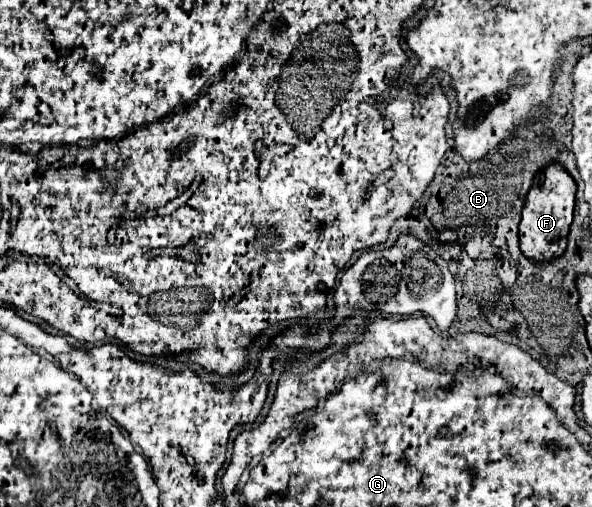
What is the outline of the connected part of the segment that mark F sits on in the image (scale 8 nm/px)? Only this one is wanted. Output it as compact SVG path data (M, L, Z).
M550 162L542 170L542 180L534 180L522 208L520 248L526 256L530 256L532 260L552 260L554 256L560 256L564 252L566 236L574 216L574 196L576 196L574 178L558 162Z

